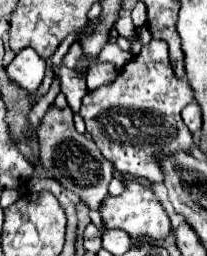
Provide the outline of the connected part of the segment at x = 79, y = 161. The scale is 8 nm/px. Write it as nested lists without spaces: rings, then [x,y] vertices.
[[[51,106],[51,112],[43,118],[39,126],[39,144],[41,144],[41,162],[45,170],[73,196],[85,202],[91,210],[97,210],[103,198],[107,198],[107,186],[113,178],[113,164],[105,160],[91,138],[81,136],[73,126],[71,108],[59,110]]]

